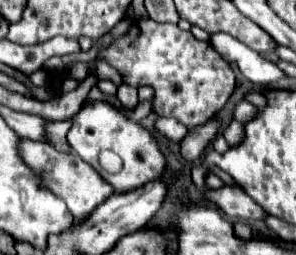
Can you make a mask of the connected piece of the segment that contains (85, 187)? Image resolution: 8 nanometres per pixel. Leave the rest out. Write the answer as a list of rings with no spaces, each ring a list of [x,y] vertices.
[[[19,137],[19,157],[25,161],[25,165],[29,165],[29,169],[33,169],[33,173],[37,173],[39,177],[39,183],[49,189],[53,195],[61,197],[71,215],[75,219],[83,219],[87,213],[91,213],[101,201],[105,201],[105,197],[109,197],[113,193],[113,187],[109,183],[105,183],[101,179],[101,175],[89,167],[85,161],[81,161],[81,157],[77,157],[77,153],[59,153],[55,151],[51,145],[43,143],[43,141],[33,141],[33,139],[25,139],[25,137]]]

